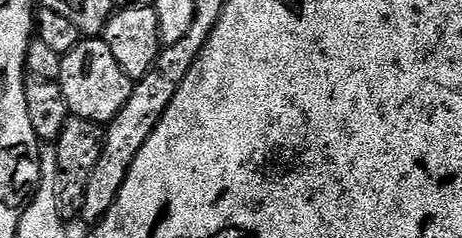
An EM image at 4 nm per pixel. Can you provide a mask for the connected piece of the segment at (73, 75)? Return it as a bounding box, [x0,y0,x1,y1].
[59,37,134,125]

